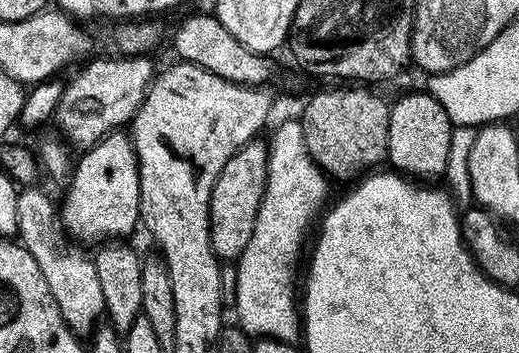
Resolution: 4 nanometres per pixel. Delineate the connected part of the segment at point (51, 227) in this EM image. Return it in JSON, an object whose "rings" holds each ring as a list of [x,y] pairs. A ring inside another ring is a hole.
{"rings":[[[25,186],[18,197],[18,239],[24,248],[31,253],[34,261],[38,261],[38,269],[42,269],[42,277],[46,277],[46,285],[50,285],[50,293],[54,293],[54,301],[62,313],[62,321],[78,337],[91,336],[101,322],[104,315],[104,302],[102,301],[102,285],[98,281],[96,264],[80,251],[72,247],[64,247],[66,232],[60,222],[58,203],[51,199],[44,191],[39,191],[39,186]]]}

